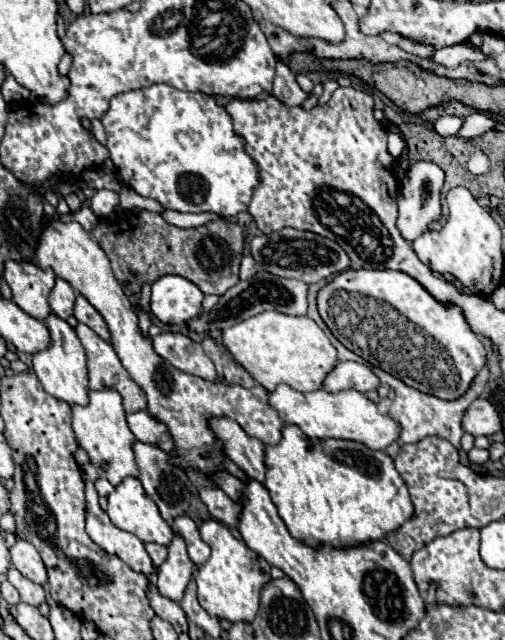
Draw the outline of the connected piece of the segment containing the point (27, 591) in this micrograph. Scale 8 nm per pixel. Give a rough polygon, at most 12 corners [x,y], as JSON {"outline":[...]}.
{"outline":[[9,568],[7,580],[19,590],[23,602],[39,606],[45,592],[25,578]]}

